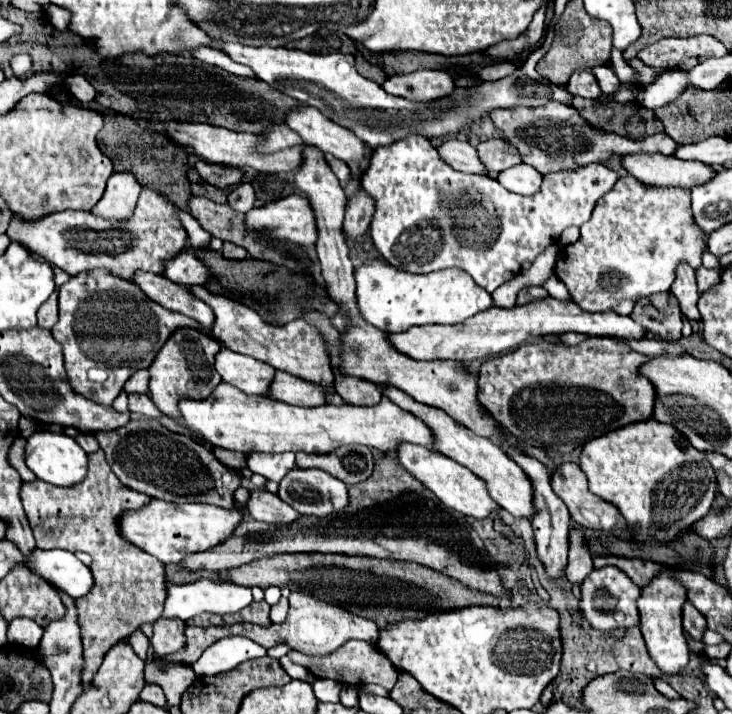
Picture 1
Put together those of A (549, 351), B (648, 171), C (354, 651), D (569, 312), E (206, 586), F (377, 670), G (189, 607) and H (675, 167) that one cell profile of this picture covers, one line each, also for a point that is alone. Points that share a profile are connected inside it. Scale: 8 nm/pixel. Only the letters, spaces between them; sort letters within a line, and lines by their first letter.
A
B H
C F
D
E G

